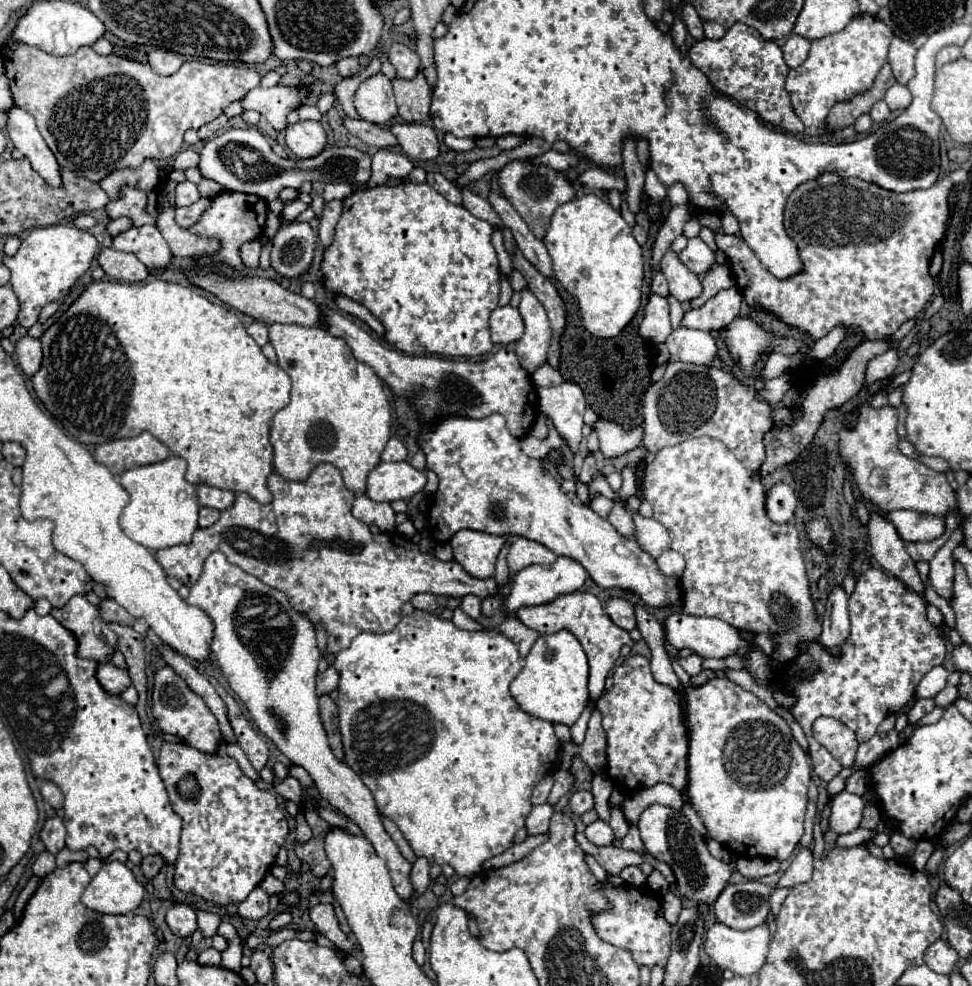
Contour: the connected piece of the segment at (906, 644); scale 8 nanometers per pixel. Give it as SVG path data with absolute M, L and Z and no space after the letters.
M870 568L862 576L856 578L856 588L850 596L850 622L852 622L852 632L846 638L846 642L842 644L838 656L832 656L820 640L814 640L806 648L802 648L792 662L784 664L782 668L774 668L774 660L768 654L764 654L760 648L754 648L752 642L746 640L740 630L736 630L734 626L730 626L728 622L724 622L720 618L702 618L702 616L674 612L666 620L666 638L674 648L678 648L678 650L688 648L688 650L700 654L702 658L728 658L732 654L738 654L744 662L744 668L754 676L754 680L760 686L770 688L772 684L778 684L786 694L794 696L796 702L792 706L792 714L804 728L804 734L808 740L808 754L810 754L814 772L822 780L828 782L840 774L842 766L838 764L836 758L832 758L832 754L822 744L818 744L814 740L812 722L818 716L832 716L832 718L844 722L848 728L852 728L858 736L858 742L866 742L876 734L878 724L886 716L898 712L912 700L922 676L930 668L942 664L944 656L946 656L946 642L938 636L938 630L932 628L932 624L928 624L928 620L926 620L926 600L922 596L918 596L916 592L906 590L900 580L896 580L892 574L886 574L884 570Z

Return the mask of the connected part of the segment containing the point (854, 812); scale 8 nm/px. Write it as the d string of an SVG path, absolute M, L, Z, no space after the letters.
M846 790L838 792L830 800L828 828L836 834L846 834L856 830L862 820L862 810L864 810L864 800L860 796L850 794Z

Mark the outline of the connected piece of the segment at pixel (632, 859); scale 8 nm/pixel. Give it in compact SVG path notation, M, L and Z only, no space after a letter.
M576 832L576 842L580 844L580 848L582 848L584 852L592 854L592 856L598 860L598 864L600 864L606 872L616 872L616 874L620 874L622 868L626 868L626 866L640 866L640 864L648 862L648 864L652 864L652 868L656 868L658 872L662 872L664 878L666 878L672 886L676 886L672 868L670 868L666 862L660 862L660 860L656 860L656 858L650 856L650 854L638 854L638 852L624 850L622 846L614 846L614 844L612 844L612 846L604 846L604 848L594 846L592 842L586 840L584 832Z

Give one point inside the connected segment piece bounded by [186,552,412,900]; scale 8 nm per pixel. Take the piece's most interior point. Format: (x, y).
(268, 652)

